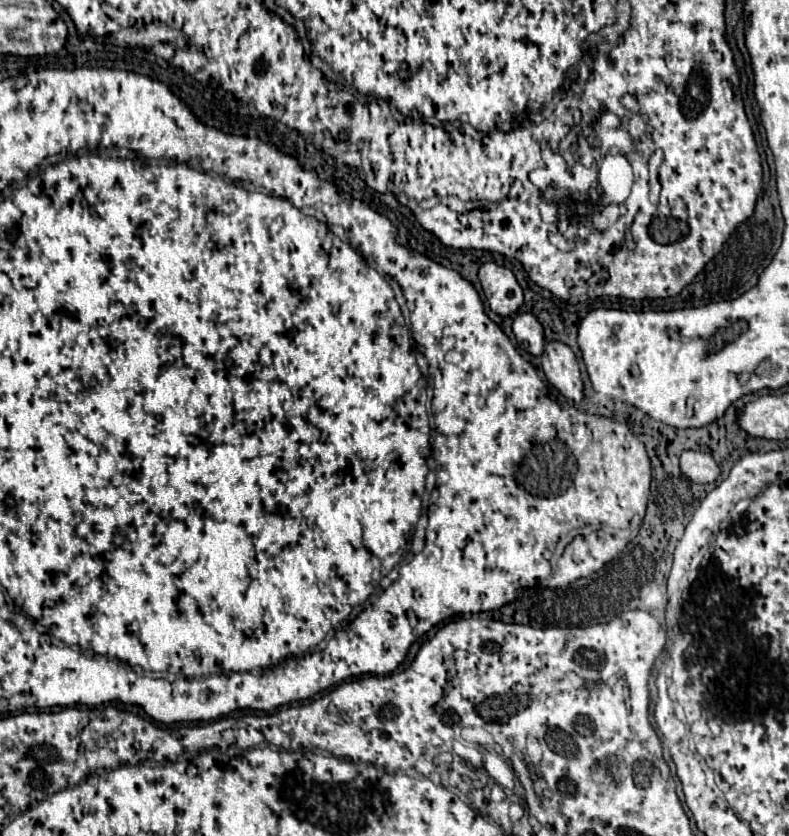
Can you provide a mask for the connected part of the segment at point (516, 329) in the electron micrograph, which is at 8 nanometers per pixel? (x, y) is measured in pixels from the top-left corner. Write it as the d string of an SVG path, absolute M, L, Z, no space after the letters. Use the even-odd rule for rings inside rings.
M517 313L513 319L513 333L521 349L525 349L531 355L543 353L543 345L545 345L543 327L533 313Z

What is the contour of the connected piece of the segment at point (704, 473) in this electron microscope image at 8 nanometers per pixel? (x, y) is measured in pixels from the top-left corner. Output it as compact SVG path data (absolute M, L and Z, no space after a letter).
M683 451L681 471L695 483L715 483L721 473L715 459L703 451Z

